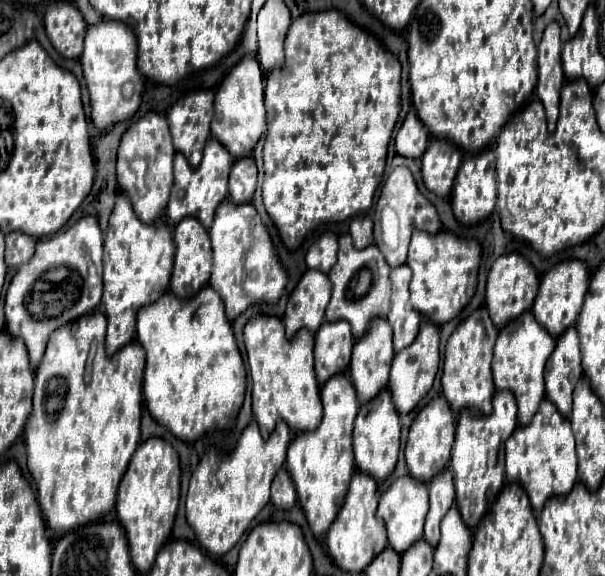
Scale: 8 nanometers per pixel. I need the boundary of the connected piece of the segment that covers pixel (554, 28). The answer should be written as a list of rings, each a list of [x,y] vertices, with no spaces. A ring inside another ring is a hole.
[[[552,22],[546,26],[544,36],[538,44],[538,86],[536,86],[536,96],[544,104],[550,132],[554,132],[558,120],[560,88],[566,80],[560,62],[560,52],[562,52],[560,24]]]

